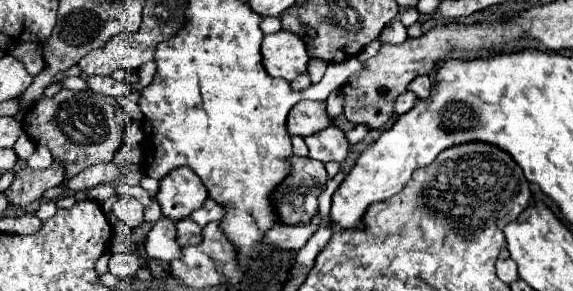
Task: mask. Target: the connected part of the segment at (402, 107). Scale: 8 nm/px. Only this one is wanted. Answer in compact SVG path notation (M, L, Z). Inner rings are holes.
M406 91L404 95L400 95L400 99L396 99L396 107L394 107L394 111L396 111L398 115L402 115L402 113L410 111L410 109L414 107L416 101L418 101L418 97L416 97L412 91Z

